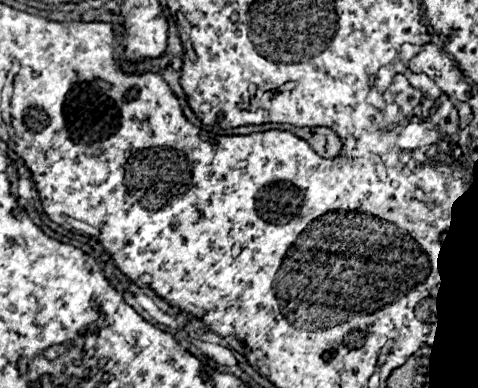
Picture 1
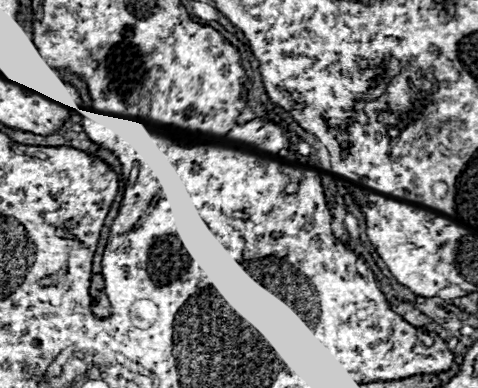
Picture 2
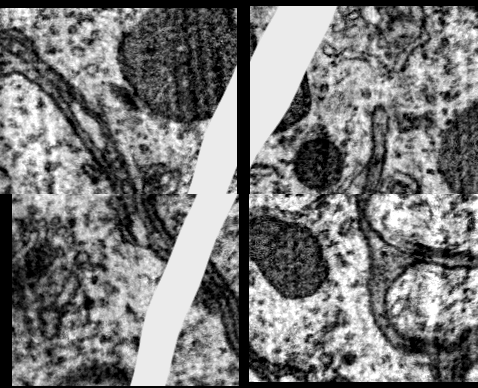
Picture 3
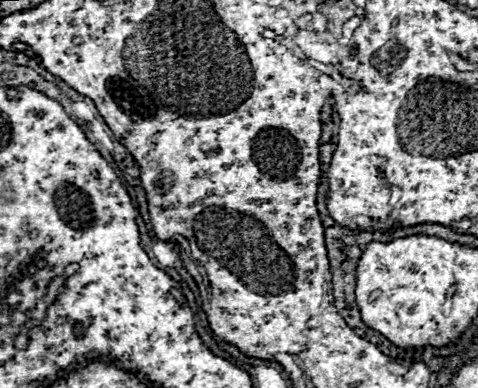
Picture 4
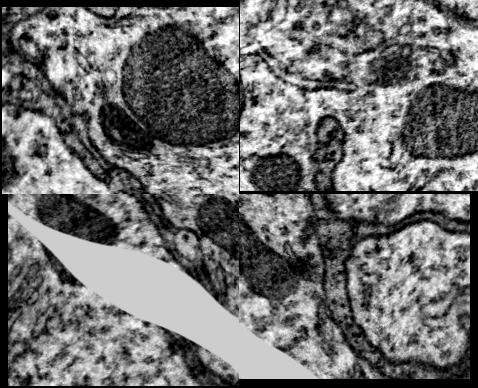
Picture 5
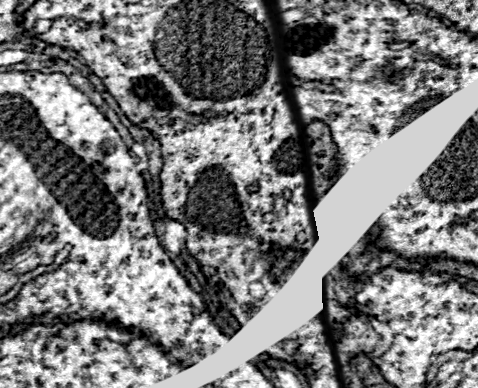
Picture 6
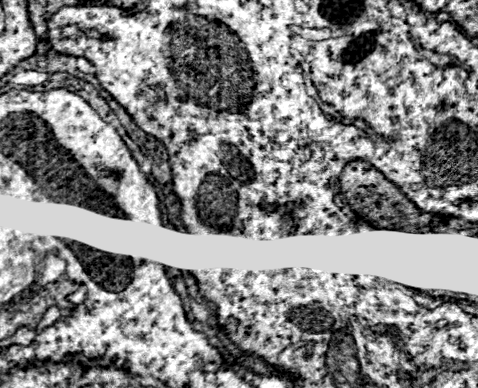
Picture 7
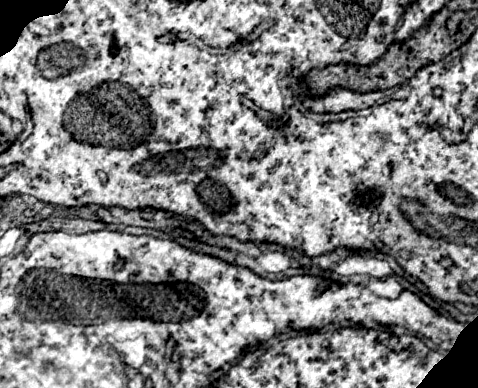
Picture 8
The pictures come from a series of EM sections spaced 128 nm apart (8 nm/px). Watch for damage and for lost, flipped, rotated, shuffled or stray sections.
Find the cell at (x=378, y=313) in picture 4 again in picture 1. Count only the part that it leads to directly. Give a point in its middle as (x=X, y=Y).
(x=145, y=33)

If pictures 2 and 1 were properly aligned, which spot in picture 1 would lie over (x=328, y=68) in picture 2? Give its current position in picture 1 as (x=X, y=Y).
(x=48, y=311)

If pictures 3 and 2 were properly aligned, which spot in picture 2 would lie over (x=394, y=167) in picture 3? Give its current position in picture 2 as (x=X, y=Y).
(x=82, y=244)

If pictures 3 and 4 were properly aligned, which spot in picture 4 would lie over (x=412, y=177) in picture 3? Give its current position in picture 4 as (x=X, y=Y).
(x=367, y=149)

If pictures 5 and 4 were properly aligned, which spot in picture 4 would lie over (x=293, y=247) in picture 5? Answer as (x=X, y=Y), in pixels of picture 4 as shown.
(x=301, y=247)

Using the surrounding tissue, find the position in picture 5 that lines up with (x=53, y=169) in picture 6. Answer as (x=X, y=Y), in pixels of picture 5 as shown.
(x=42, y=208)

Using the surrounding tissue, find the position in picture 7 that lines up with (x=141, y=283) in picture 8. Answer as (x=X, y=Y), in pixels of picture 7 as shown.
(x=102, y=198)

